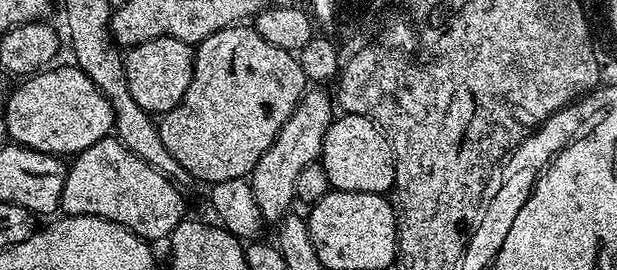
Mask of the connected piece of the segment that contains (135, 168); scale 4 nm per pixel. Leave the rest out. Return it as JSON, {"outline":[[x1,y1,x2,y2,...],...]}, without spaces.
{"outline":[[109,137,90,145,90,149,80,152,71,160,68,176,62,185,60,211,65,216,89,215,106,221,114,221,126,229,130,229,140,239,157,241,167,240,172,230,185,218,184,195,179,186,167,179,158,169,154,169,142,157,138,157,130,149,126,149,115,137]]}

